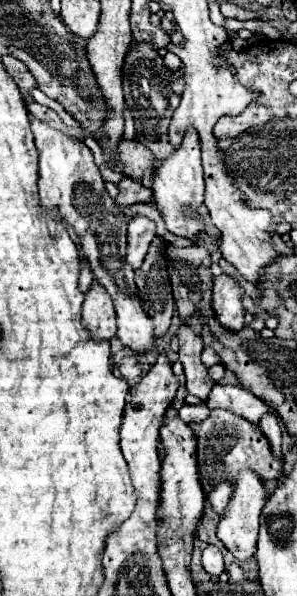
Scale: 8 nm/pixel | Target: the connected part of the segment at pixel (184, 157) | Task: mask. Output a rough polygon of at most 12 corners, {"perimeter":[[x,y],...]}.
{"perimeter":[[186,129],[178,149],[156,167],[154,201],[166,229],[206,231],[182,219],[202,209],[200,137]]}

